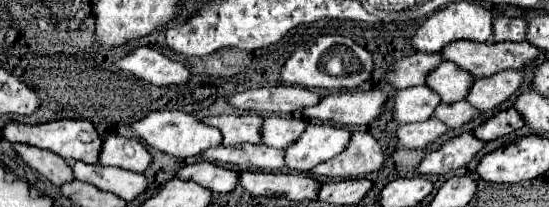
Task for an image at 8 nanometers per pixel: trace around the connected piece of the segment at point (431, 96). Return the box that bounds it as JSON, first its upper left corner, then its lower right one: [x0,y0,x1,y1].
[394,86,440,124]

